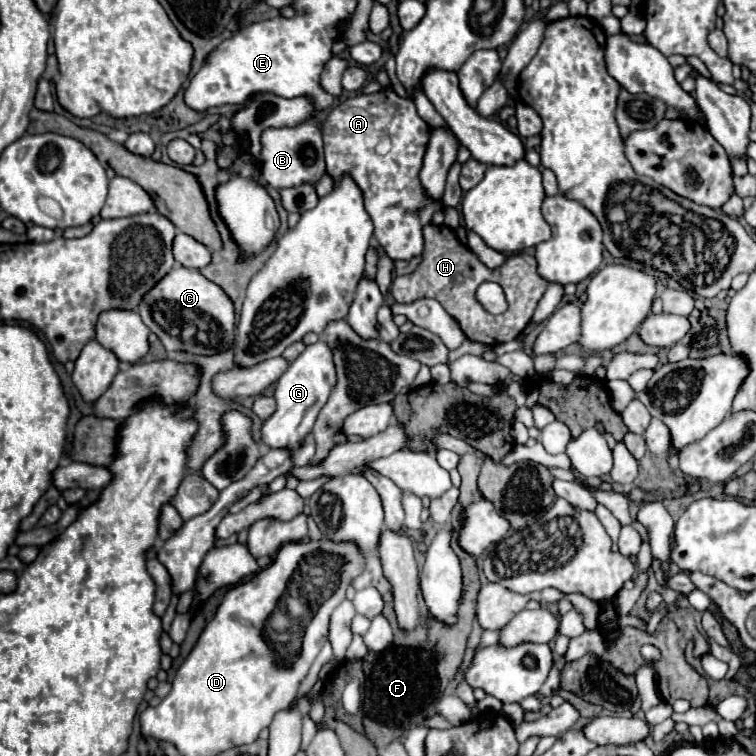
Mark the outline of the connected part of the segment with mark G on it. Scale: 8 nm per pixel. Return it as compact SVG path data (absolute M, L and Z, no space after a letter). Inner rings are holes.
M318 341L314 345L308 345L304 353L294 363L290 363L288 369L280 375L280 379L274 383L272 391L274 399L270 395L258 395L254 399L252 411L260 419L266 419L266 415L270 415L260 427L260 443L266 445L268 449L288 449L288 451L300 449L314 427L318 411L324 407L330 395L330 387L334 387L334 361L326 343Z

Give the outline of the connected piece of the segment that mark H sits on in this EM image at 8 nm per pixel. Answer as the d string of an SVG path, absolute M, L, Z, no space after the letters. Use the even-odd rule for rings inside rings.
M430 223L422 227L422 235L424 235L424 253L422 253L420 265L416 267L414 273L396 277L390 285L390 295L398 303L412 303L422 297L436 299L458 321L464 335L472 341L494 347L494 345L516 339L528 325L540 297L544 295L548 287L548 283L536 273L536 259L526 253L514 253L514 255L508 255L500 267L488 269L478 259L478 255L472 253L456 237L456 233L450 227ZM484 281L494 281L504 289L504 293L508 295L508 305L510 305L506 313L490 315L474 299L476 287Z

